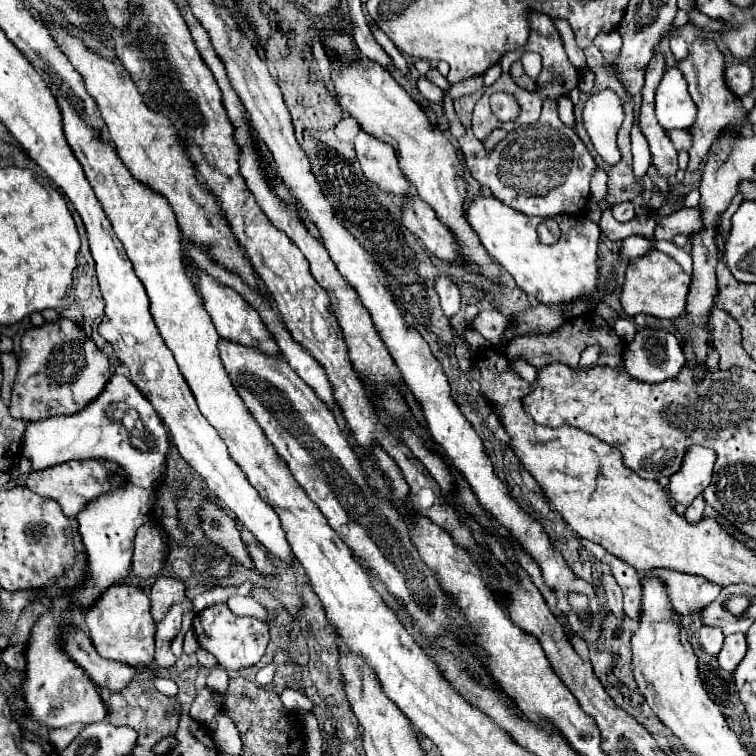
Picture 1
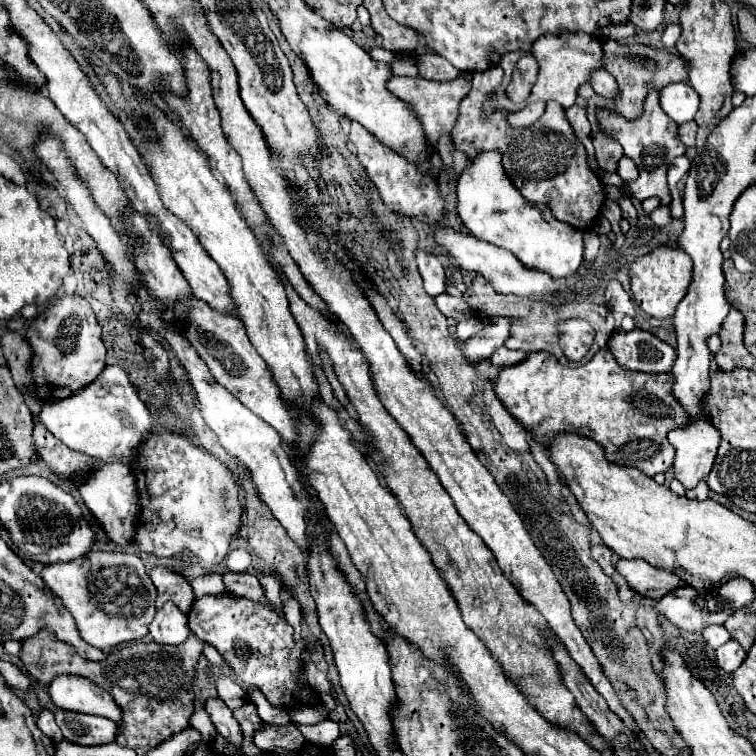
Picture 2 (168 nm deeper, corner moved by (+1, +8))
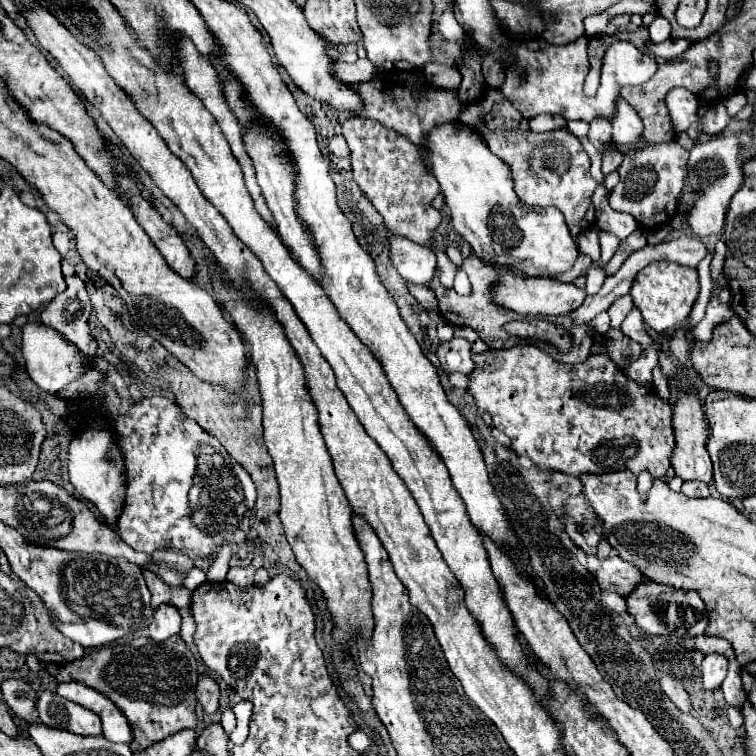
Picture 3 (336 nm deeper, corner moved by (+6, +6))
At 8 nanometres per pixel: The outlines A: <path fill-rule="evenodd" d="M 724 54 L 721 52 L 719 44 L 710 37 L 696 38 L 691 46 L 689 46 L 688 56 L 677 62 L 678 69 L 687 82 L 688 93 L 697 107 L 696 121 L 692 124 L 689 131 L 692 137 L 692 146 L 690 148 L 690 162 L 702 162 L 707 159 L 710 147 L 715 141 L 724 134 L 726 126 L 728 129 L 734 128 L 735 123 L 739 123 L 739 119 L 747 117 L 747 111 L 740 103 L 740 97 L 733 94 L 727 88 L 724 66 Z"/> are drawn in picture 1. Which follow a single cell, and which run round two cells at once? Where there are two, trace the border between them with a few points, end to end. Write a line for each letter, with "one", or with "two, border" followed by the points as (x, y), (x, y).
A: one

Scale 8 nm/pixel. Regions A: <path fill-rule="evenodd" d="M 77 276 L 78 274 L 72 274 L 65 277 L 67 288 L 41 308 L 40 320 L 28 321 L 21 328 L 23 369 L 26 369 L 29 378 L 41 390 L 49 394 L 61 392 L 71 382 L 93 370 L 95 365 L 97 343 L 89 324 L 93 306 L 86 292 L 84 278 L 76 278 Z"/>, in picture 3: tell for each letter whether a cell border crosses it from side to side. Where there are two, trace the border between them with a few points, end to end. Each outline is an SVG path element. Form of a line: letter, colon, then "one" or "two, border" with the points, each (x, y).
A: two, border (40, 319), (61, 333), (82, 351), (94, 357)

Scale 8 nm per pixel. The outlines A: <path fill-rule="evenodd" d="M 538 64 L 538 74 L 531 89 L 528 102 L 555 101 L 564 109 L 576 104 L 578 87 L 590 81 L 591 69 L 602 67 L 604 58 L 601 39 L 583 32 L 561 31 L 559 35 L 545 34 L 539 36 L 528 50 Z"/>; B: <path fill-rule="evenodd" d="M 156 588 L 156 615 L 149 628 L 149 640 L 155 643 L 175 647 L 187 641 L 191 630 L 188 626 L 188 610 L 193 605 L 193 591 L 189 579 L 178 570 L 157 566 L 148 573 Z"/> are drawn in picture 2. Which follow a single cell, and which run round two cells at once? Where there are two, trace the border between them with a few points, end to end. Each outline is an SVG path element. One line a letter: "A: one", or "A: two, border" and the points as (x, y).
A: one
B: two, border (156, 609), (170, 601), (187, 613)

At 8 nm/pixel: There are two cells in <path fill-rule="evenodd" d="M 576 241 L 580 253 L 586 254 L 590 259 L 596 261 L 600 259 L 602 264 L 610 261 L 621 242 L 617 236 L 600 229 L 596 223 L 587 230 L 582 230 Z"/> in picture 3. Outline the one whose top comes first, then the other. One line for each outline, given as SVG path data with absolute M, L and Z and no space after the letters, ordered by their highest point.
M596 223L592 224L592 228L597 230L597 237L600 246L600 262L602 262L602 264L606 264L618 249L621 240L619 240L617 236L614 236L614 234L600 229Z
M590 227L582 230L577 236L577 245L580 253L586 254L590 259L598 260L600 255L600 246L597 237L597 230Z

